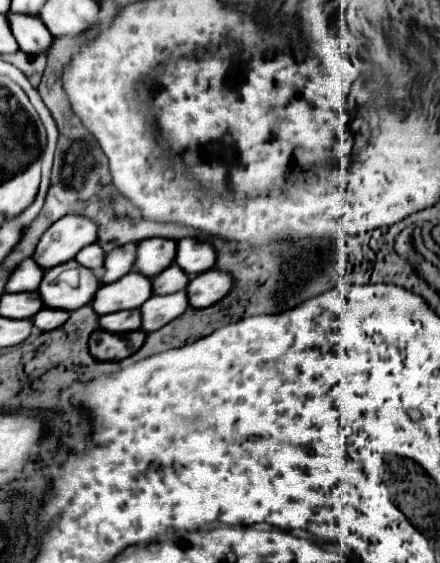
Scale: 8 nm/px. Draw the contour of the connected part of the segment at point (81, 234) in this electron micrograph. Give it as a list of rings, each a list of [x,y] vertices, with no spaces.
[[[67,215],[45,231],[33,259],[41,269],[51,269],[65,261],[71,261],[85,245],[91,245],[95,241],[95,235],[95,223],[83,219],[83,215]]]

